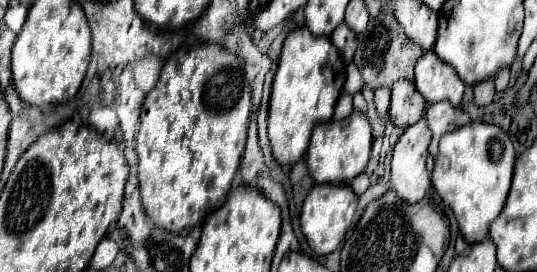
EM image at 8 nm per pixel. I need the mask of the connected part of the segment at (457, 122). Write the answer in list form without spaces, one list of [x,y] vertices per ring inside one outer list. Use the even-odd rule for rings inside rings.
[[[439,101],[427,107],[425,113],[429,131],[431,131],[431,143],[429,143],[429,153],[435,157],[437,155],[437,143],[439,139],[447,133],[453,131],[457,127],[463,127],[465,123],[469,123],[469,115],[465,111],[461,111],[459,107],[453,107],[449,101]]]

